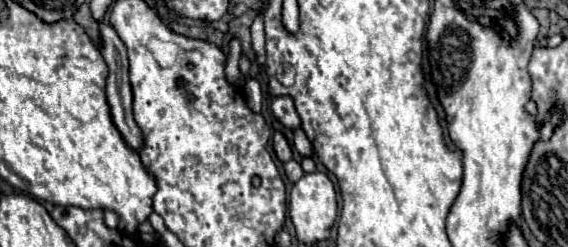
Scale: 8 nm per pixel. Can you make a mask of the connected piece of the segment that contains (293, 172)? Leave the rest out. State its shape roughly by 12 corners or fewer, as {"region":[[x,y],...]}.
{"region":[[294,159],[284,163],[284,171],[292,183],[304,175]]}

